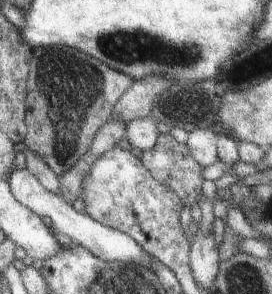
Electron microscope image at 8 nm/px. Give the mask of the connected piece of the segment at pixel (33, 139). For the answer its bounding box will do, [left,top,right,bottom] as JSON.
[23,47,133,177]

